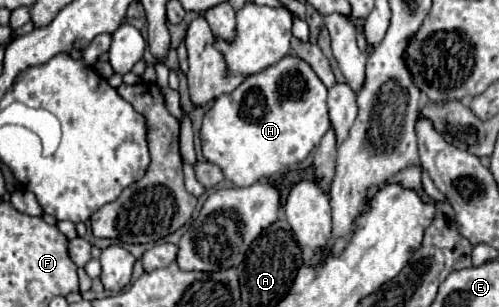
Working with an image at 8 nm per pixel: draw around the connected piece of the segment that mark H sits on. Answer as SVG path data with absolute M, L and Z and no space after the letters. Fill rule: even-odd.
M287 53L279 63L247 77L235 91L215 99L203 119L201 145L205 159L219 165L229 181L237 187L251 187L285 167L305 161L329 129L327 87L309 63ZM281 73L301 73L301 77L309 81L309 93L297 97L297 101L281 101L281 97L277 97L277 81L281 81Z

